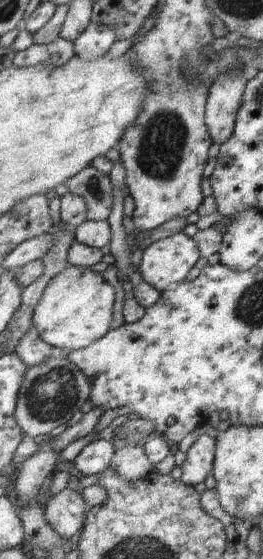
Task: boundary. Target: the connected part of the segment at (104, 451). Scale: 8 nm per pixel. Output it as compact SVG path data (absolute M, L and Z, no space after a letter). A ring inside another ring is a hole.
M111 440L95 441L87 445L72 463L85 476L102 474L110 468L116 452Z

